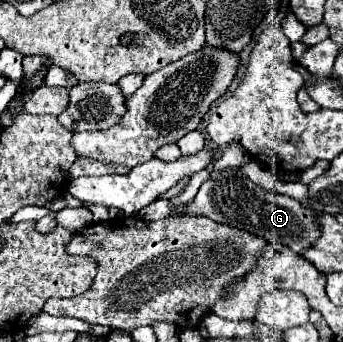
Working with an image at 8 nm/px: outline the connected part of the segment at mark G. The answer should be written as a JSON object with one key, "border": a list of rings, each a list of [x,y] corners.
{"border":[[[228,167],[224,171],[210,169],[210,179],[202,183],[196,199],[186,207],[190,213],[206,215],[212,221],[226,223],[230,227],[240,227],[248,233],[264,237],[268,243],[284,243],[298,255],[304,247],[310,247],[320,237],[320,221],[314,211],[304,211],[302,205],[286,195],[264,191],[256,187],[250,179],[240,175],[238,167]]]}

